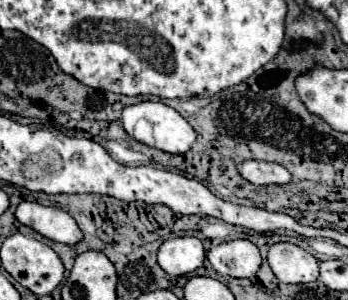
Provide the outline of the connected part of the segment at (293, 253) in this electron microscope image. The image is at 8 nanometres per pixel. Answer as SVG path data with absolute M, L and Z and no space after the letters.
M277 243L267 257L281 283L311 283L319 277L319 261L293 243Z

